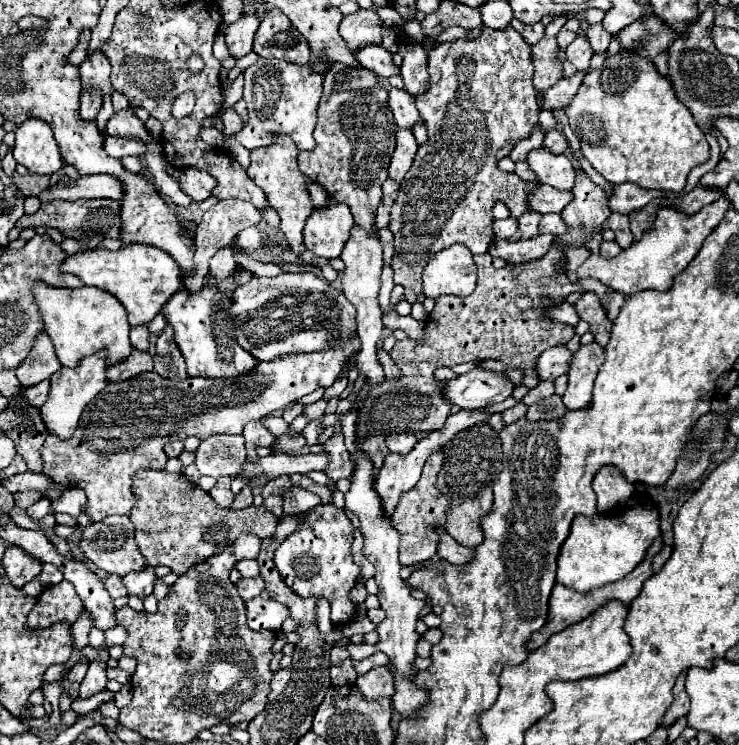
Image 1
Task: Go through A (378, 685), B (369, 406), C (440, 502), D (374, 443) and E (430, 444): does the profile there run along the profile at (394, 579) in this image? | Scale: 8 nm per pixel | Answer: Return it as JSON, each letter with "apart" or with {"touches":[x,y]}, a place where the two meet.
{"A":{"touches":[393,681]},"B":{"touches":[354,427]},"C":{"touches":[399,540]},"D":{"touches":[369,459]},"E":{"touches":[380,499]}}

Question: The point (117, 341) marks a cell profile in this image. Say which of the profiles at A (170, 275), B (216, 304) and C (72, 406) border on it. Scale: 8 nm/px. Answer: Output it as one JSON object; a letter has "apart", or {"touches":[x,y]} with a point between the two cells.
{"A":{"touches":[115,298]},"B":"apart","C":{"touches":[86,356]}}

